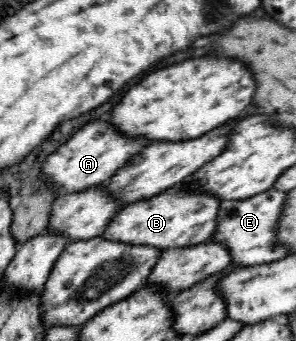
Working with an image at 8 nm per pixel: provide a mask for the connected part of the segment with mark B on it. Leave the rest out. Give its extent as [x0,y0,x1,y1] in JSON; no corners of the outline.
[103,178,221,250]

